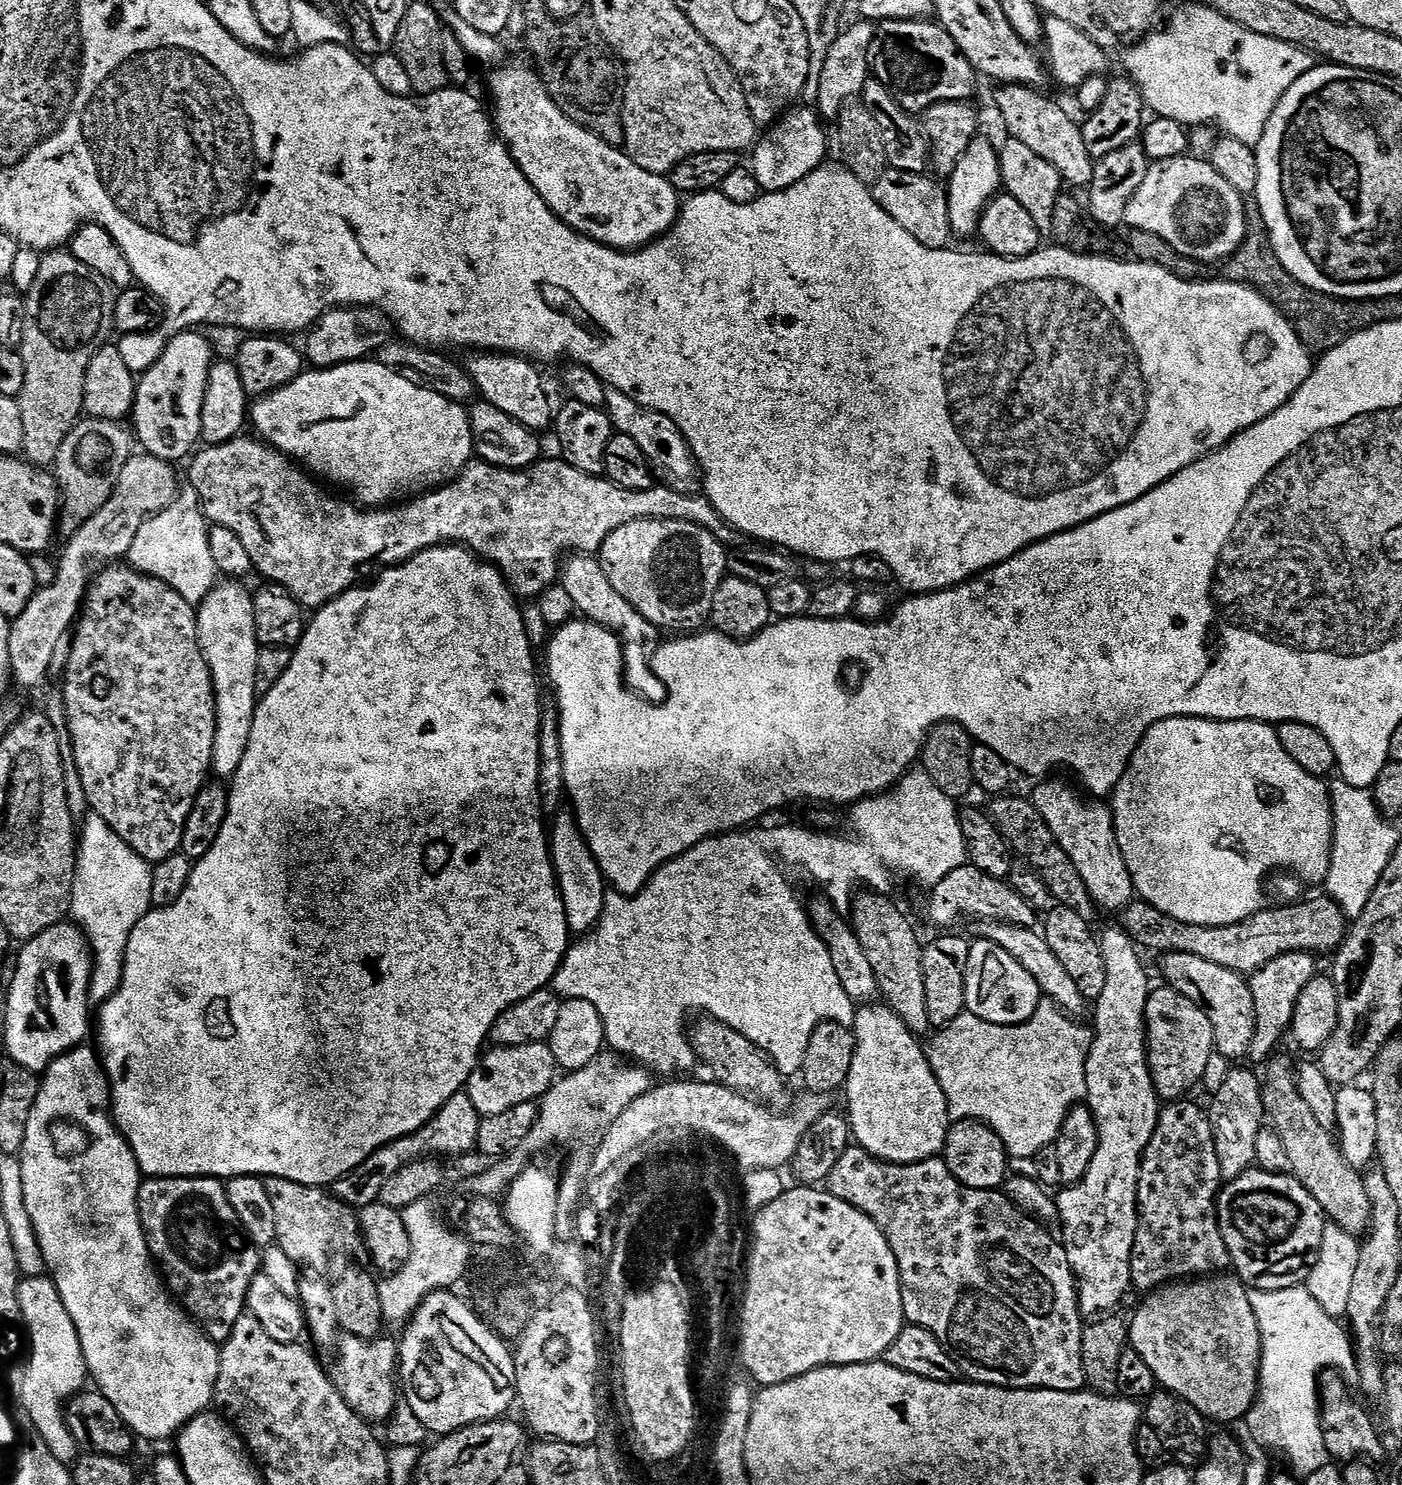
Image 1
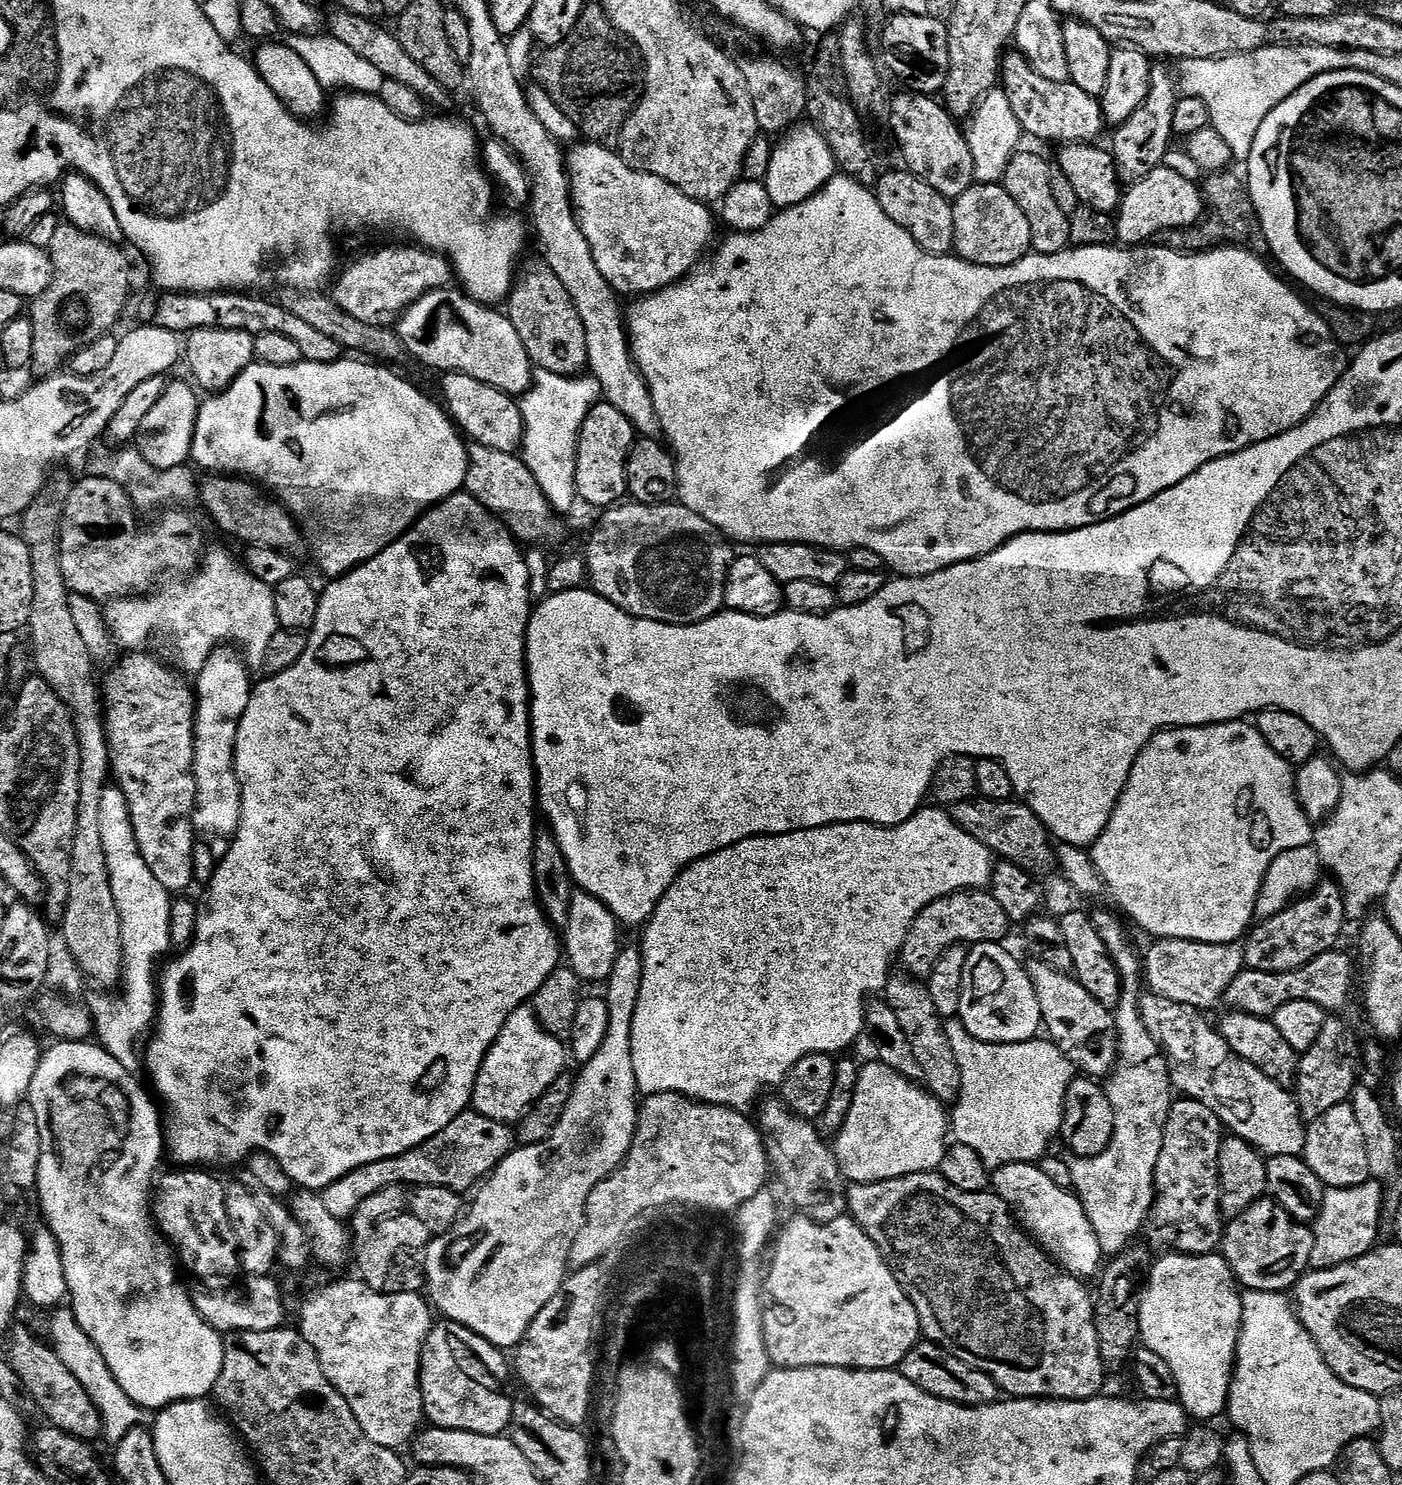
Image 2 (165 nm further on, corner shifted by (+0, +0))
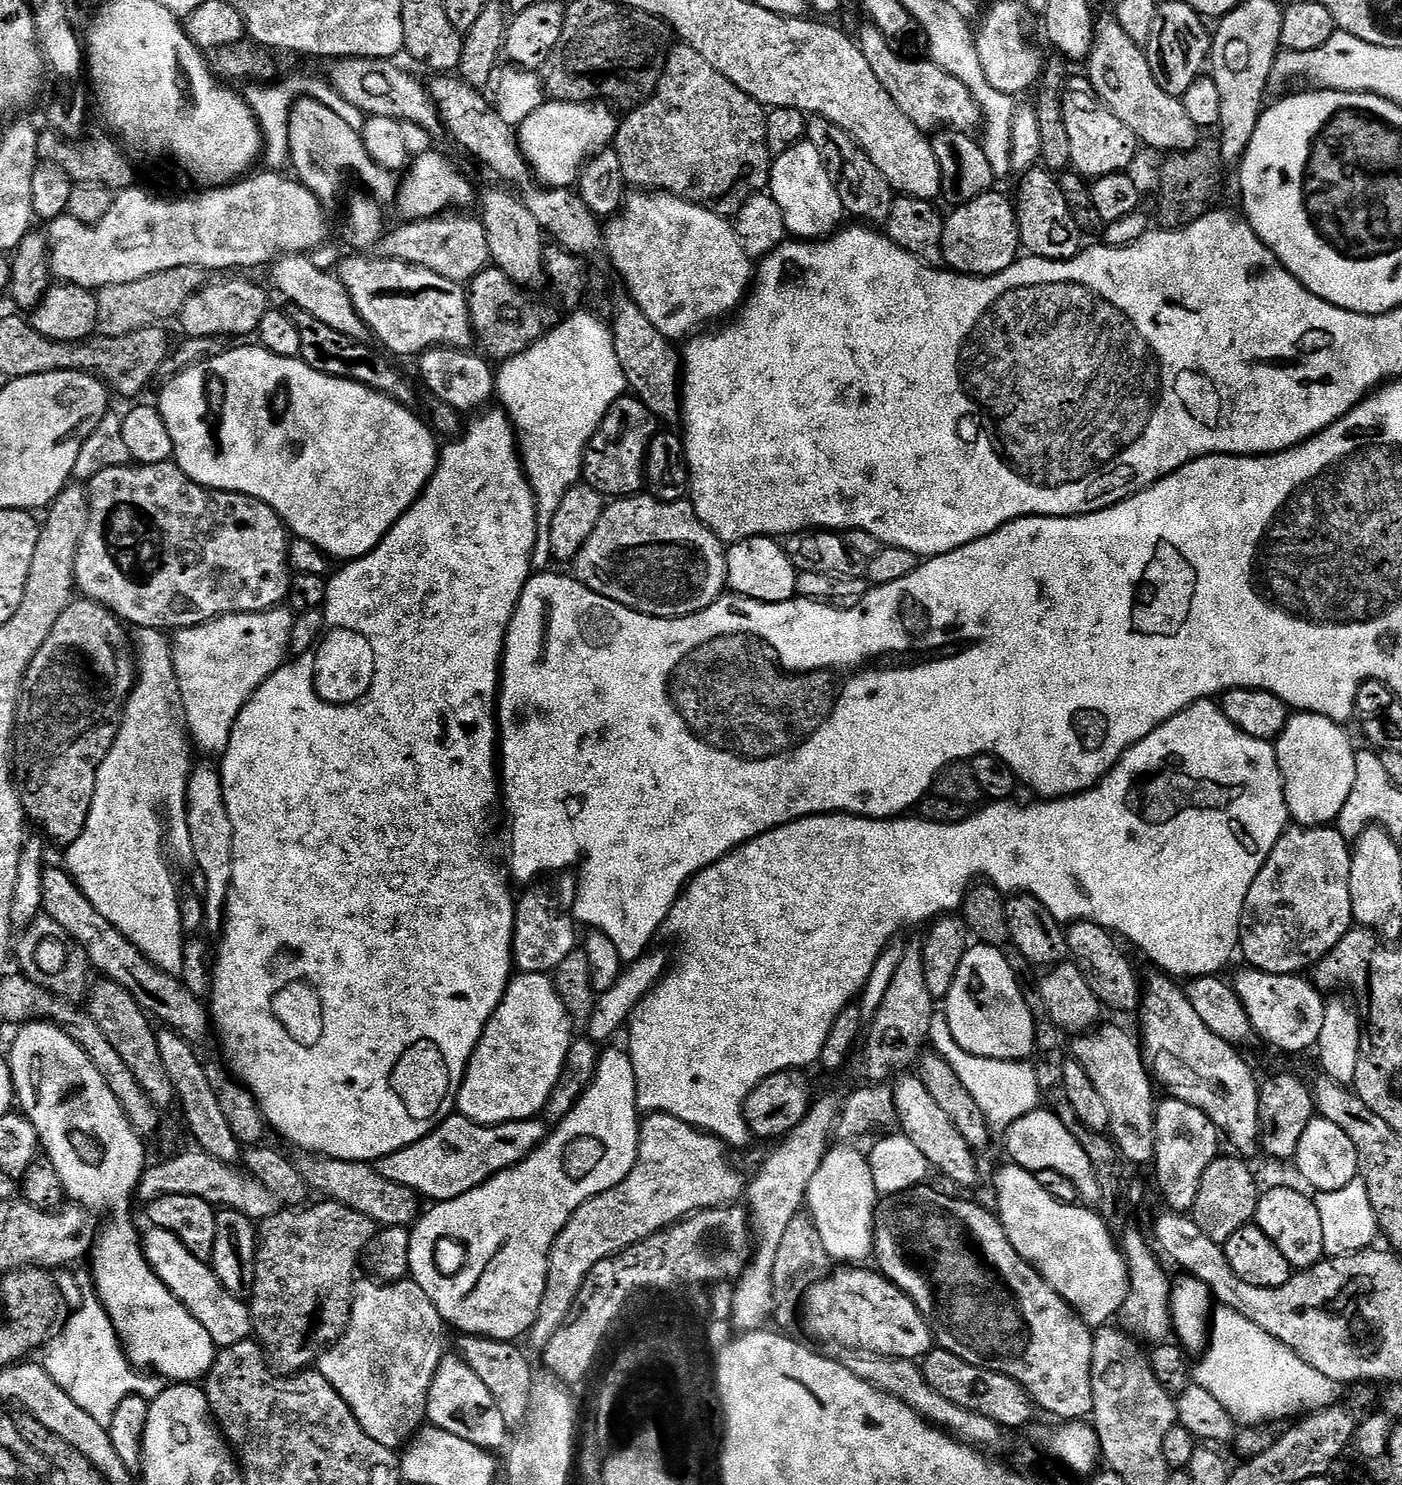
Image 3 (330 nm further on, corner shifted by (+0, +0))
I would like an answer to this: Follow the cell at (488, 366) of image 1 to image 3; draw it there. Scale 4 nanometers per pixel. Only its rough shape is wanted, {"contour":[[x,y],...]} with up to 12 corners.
{"contour":[[352,254],[338,269],[396,356],[471,349],[467,291],[434,270]]}

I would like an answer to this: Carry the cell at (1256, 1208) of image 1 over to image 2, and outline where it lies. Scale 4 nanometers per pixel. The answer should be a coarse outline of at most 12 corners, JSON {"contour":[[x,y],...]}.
{"contour":[[1271,1198],[1227,1221],[1241,1289],[1287,1293],[1309,1271],[1313,1229]]}

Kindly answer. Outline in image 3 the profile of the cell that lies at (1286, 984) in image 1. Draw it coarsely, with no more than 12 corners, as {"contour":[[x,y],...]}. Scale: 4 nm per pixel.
{"contour":[[1285,829],[1246,894],[1239,955],[1311,969],[1354,928],[1351,845]]}

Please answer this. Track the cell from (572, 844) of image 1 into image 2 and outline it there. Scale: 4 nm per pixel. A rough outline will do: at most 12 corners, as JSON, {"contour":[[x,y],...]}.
{"contour":[[583,890],[568,898],[562,952],[582,982],[607,981],[621,925]]}

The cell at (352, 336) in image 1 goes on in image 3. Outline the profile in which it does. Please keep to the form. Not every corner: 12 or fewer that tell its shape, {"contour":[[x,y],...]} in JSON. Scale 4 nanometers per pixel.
{"contour":[[472,216],[400,222],[374,245],[467,285],[490,257]]}

